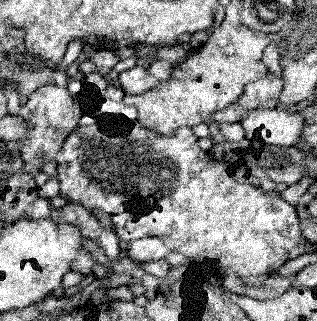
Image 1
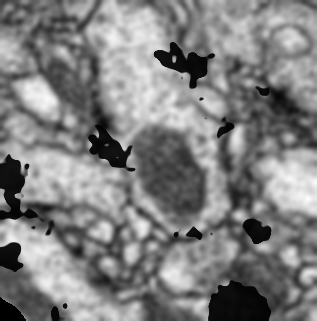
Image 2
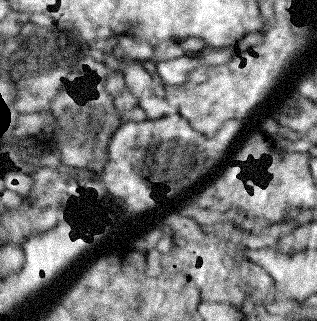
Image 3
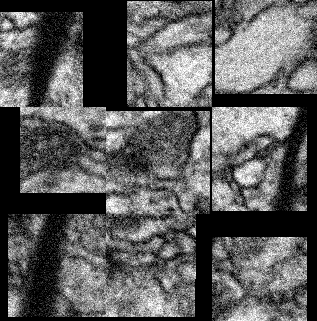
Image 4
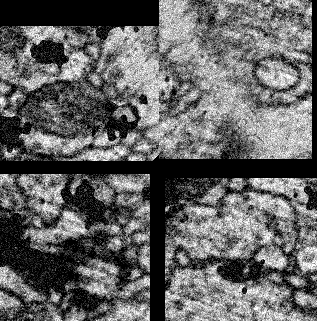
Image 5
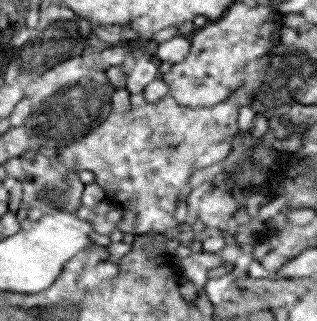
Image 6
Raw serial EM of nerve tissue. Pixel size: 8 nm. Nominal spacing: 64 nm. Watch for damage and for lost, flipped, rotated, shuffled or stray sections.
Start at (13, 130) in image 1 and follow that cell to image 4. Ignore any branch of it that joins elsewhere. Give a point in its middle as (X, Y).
(111, 142)

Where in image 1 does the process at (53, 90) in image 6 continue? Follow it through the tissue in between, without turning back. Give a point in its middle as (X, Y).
(55, 114)

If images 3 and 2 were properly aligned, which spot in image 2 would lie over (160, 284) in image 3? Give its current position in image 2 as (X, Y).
(275, 49)

